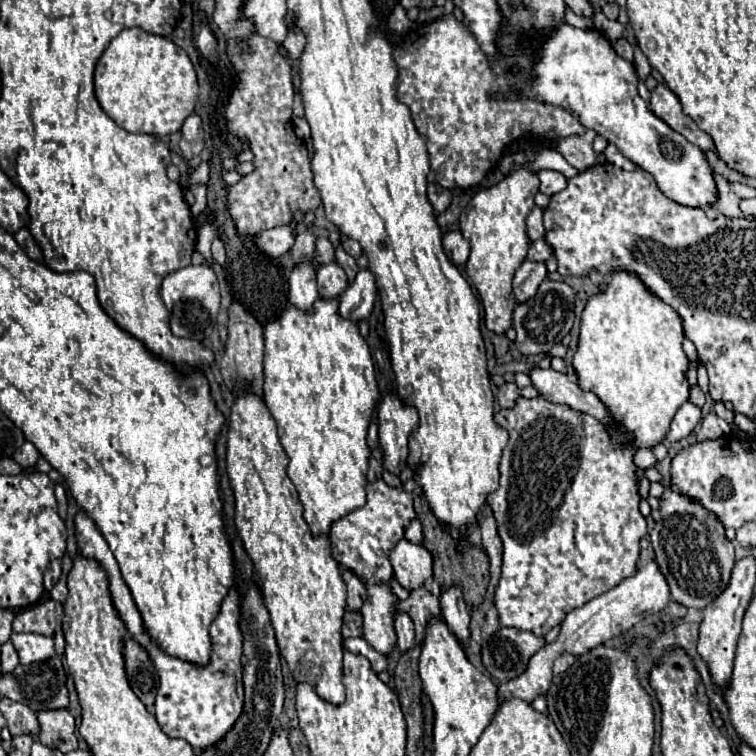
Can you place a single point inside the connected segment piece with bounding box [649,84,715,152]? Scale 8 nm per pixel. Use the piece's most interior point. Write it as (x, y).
(664, 104)

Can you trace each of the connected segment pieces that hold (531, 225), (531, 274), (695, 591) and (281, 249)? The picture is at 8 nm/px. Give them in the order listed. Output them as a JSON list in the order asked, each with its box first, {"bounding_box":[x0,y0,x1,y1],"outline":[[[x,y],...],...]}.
[{"bounding_box":[527,206,545,240],"outline":[[[533,206],[529,218],[527,218],[527,234],[531,240],[539,240],[545,234],[543,228],[543,210],[539,206]]]},{"bounding_box":[513,260,547,302],"outline":[[[525,260],[515,272],[515,280],[513,280],[513,292],[517,302],[525,302],[527,298],[531,298],[545,278],[547,278],[545,262]]]},{"bounding_box":[653,486,735,610],"outline":[[[665,486],[659,504],[663,520],[659,534],[653,536],[655,560],[669,582],[671,598],[685,608],[703,610],[725,590],[725,586],[729,586],[731,570],[735,566],[733,544],[725,538],[725,528],[717,516],[709,514],[709,510],[705,510],[697,500]]]},{"bounding_box":[257,224,295,258],"outline":[[[281,224],[281,226],[275,226],[271,230],[265,230],[259,234],[259,240],[257,240],[257,246],[269,254],[271,258],[277,258],[277,256],[283,256],[287,254],[293,244],[295,244],[295,224]]]}]

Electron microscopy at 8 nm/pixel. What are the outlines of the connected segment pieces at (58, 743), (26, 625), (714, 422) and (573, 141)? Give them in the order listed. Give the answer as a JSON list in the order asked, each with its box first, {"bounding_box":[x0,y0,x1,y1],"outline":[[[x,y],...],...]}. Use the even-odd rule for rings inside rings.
[{"bounding_box":[37,710,77,752],"outline":[[[43,710],[37,712],[39,720],[39,742],[55,748],[59,752],[71,752],[77,750],[77,736],[75,736],[75,718],[69,710]]]},{"bounding_box":[13,598,61,636],"outline":[[[47,598],[33,608],[19,612],[13,622],[13,632],[37,632],[45,636],[53,636],[55,630],[61,628],[61,606]]]},{"bounding_box":[697,414,729,440],"outline":[[[709,414],[701,422],[701,430],[697,432],[697,438],[699,440],[715,440],[715,438],[723,438],[725,434],[729,434],[729,424],[723,418]]]},{"bounding_box":[555,130,597,172],"outline":[[[587,130],[581,138],[565,138],[555,142],[555,150],[563,154],[563,158],[575,166],[579,172],[587,170],[597,162],[597,154],[593,152],[593,138],[597,136],[595,130]]]}]

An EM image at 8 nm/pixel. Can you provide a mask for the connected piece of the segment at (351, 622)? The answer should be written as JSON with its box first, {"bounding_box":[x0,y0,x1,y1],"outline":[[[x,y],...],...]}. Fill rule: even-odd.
{"bounding_box":[343,610,361,638],"outline":[[[347,610],[343,616],[343,638],[351,636],[361,636],[361,614]]]}

